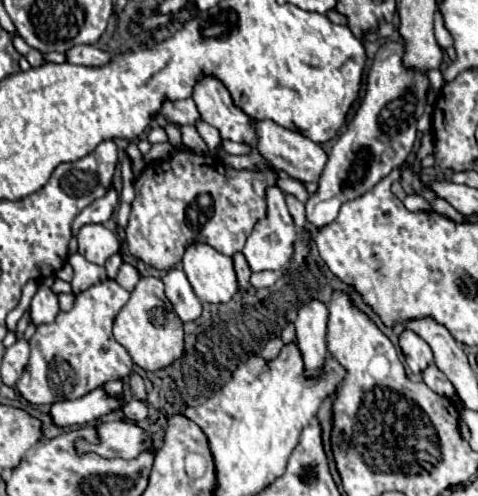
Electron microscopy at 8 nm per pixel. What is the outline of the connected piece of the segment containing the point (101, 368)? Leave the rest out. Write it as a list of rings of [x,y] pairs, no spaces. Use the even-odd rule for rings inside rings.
[[[113,279],[89,287],[75,297],[69,313],[59,313],[55,323],[37,325],[31,343],[31,363],[17,381],[17,391],[31,405],[55,403],[65,399],[79,399],[89,391],[113,379],[123,379],[131,373],[133,361],[123,345],[113,337],[115,315],[129,301],[129,291],[119,287]]]

